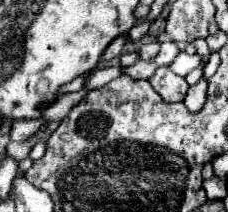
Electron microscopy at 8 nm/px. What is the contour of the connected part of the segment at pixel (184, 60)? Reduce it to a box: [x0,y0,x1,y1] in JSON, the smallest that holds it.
[169,52,199,76]

